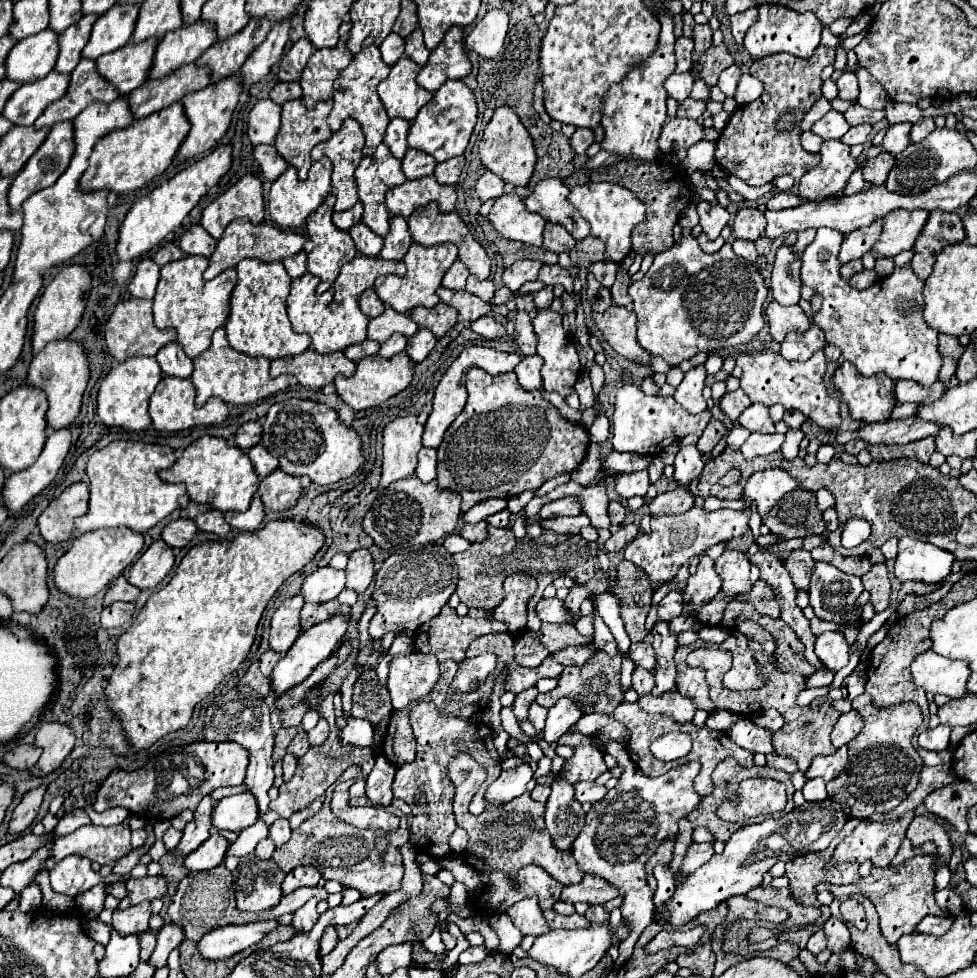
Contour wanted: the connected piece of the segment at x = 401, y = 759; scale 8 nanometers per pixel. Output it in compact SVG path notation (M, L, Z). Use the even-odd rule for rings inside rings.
M402 709L394 710L392 713L386 735L382 737L382 753L396 767L414 761L416 741L414 741L412 729L410 729L408 711Z

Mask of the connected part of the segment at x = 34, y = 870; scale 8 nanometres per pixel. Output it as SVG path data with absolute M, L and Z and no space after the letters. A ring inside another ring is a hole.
M44 847L44 849L40 849L40 853L34 853L30 857L30 861L10 865L2 873L2 885L10 887L14 893L20 895L28 885L32 885L36 881L36 875L44 869L44 863L48 859L50 859L50 849Z

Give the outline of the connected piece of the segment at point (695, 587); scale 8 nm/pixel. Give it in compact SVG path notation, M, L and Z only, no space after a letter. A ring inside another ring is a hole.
M700 557L698 571L688 577L684 589L684 617L696 617L700 605L712 601L712 597L720 591L722 581L714 571L714 561L710 557Z

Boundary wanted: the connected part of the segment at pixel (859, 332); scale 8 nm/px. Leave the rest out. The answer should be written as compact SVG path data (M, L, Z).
M822 227L816 239L802 255L802 283L822 295L822 307L814 315L826 333L826 343L842 349L842 357L856 365L862 375L886 373L890 379L912 379L920 385L932 385L942 367L938 353L938 333L922 317L924 281L912 271L910 263L896 267L892 275L878 279L866 291L858 291L840 275L838 251L842 233Z

